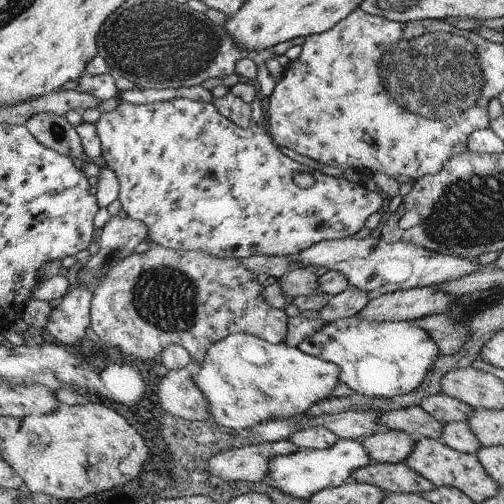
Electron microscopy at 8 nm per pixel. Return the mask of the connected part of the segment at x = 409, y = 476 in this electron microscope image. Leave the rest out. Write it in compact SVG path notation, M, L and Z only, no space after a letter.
M371 463L352 472L351 480L382 488L385 493L431 492L437 488L430 480L400 463Z

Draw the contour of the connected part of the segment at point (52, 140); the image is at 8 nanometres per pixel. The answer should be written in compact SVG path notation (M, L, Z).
M52 112L34 114L26 122L26 129L46 148L72 158L85 159L81 141L76 128L68 122L66 116Z

